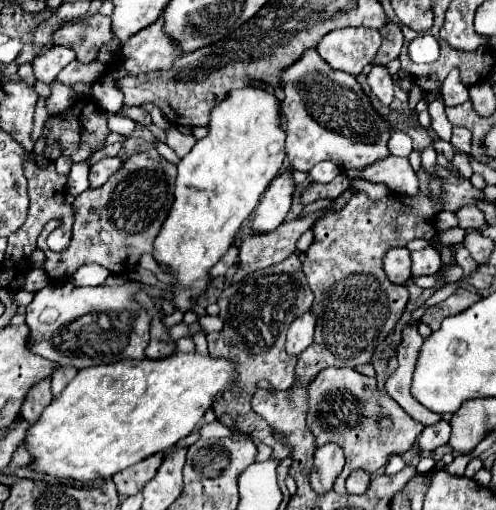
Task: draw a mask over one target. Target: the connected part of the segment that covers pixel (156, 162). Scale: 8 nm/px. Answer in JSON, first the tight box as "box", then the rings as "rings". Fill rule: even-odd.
{"box":[37,149,175,277],"rings":[[[149,149],[125,159],[123,167],[111,175],[103,187],[87,189],[77,195],[73,201],[75,223],[69,247],[61,253],[55,253],[47,246],[48,225],[51,233],[55,227],[59,227],[59,221],[49,221],[37,239],[37,249],[45,253],[43,271],[47,277],[71,277],[81,265],[87,263],[97,263],[113,273],[125,273],[127,269],[133,271],[143,253],[153,253],[155,235],[159,235],[159,227],[163,225],[163,219],[167,219],[167,211],[173,203],[175,175],[175,165],[165,161],[157,149]],[[113,219],[117,219],[117,227]],[[123,219],[129,219],[129,231]]]}

